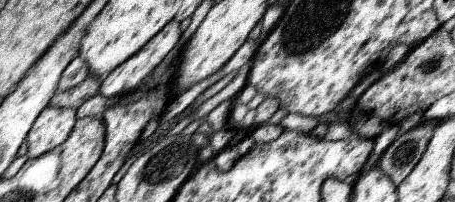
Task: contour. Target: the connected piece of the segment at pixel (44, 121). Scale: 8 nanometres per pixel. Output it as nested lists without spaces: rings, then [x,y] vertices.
[[[48,104],[33,122],[25,141],[26,155],[36,158],[54,147],[61,145],[69,137],[77,117],[73,108],[60,108]]]

